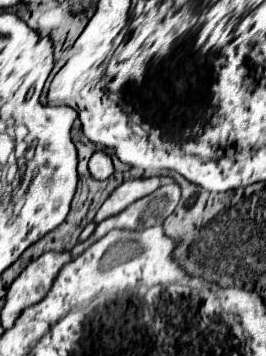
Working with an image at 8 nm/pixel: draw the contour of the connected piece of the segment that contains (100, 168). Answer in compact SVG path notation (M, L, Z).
M95 152L89 160L89 172L95 180L105 180L113 174L113 162L105 152Z

